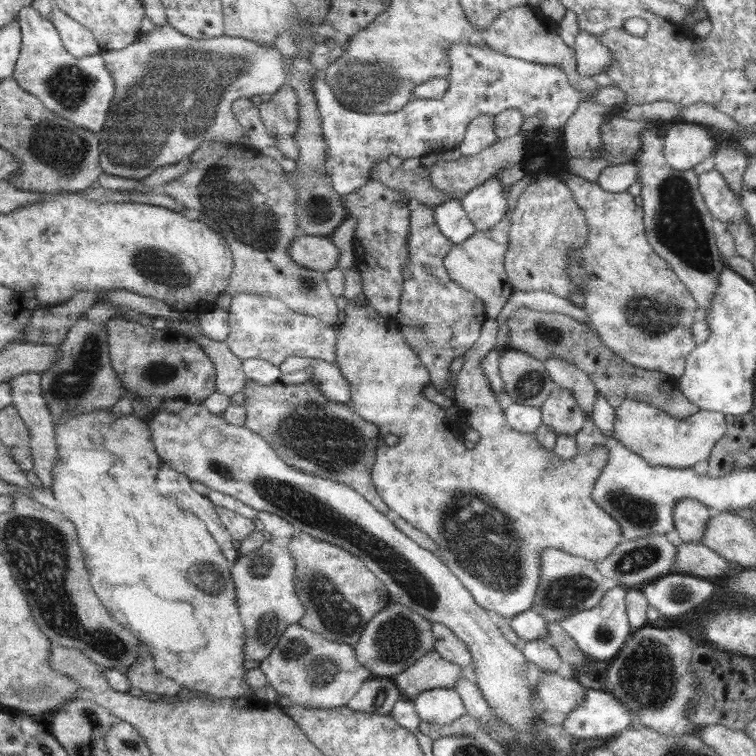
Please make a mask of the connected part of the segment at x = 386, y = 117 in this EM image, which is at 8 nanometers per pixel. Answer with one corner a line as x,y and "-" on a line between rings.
462,42
455,43
448,48
448,61
450,61
450,76
446,95
440,99
416,99
412,100
396,113
389,114
361,114
357,111
347,110
341,106
332,95
330,86
324,81
324,74
316,74
312,89
317,99
318,111
321,115
323,138
327,144
328,153
326,160
326,173
334,185
338,194
346,195
354,190
366,186
372,180
375,167
378,162
387,160
389,156
396,156
403,161
409,158
424,157
430,153
444,154
448,150
456,149
464,139
468,125
474,118
482,115
492,115
500,112
517,109
526,121
532,116
541,115
542,122
535,130
536,134
532,140
528,140
528,157
522,161
525,175
531,175
532,183
522,191
518,197
514,210
510,212
510,224
508,232
508,249
504,257
504,268
506,270
506,282
512,291
516,292
552,292
564,300
575,300
579,298
580,290
584,287
582,277
578,277
578,283
572,281
570,275
570,252
578,252
582,246
587,244
587,233
589,232
586,215
582,207
574,201
572,190
562,181
559,173
568,157
564,154
563,135
564,126
570,116
577,110
582,99
594,99
595,102
608,107
620,107
625,103
625,95
622,90
614,86
602,86
600,90
592,95
582,95
574,87
570,86
568,76
562,68
552,65
539,65
526,62
520,58
512,58
492,50
485,46
472,46

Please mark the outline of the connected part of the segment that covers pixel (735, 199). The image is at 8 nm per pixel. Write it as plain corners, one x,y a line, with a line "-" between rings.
716,171
697,176
699,191
713,218
721,223
738,223
747,218
741,196
734,194
724,178

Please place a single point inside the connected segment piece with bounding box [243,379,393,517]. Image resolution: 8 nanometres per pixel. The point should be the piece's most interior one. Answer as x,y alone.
301,424

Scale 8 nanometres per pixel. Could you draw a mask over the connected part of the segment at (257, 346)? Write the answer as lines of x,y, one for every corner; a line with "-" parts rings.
242,292
232,297
230,308
230,334
225,343
241,361
261,358
280,366
288,356
320,358
336,365
336,332
319,318
294,312
278,298

